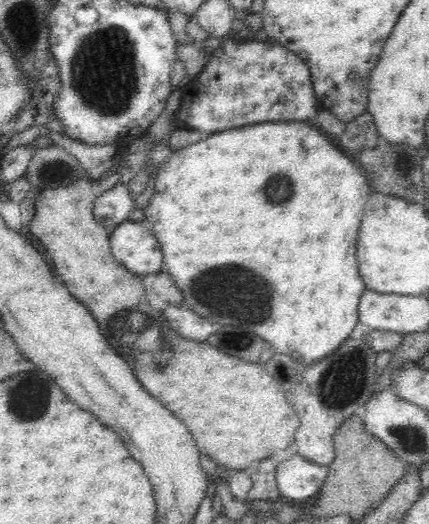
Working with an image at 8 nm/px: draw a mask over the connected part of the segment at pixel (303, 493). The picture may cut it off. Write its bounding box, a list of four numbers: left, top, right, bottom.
[276,453,329,504]

